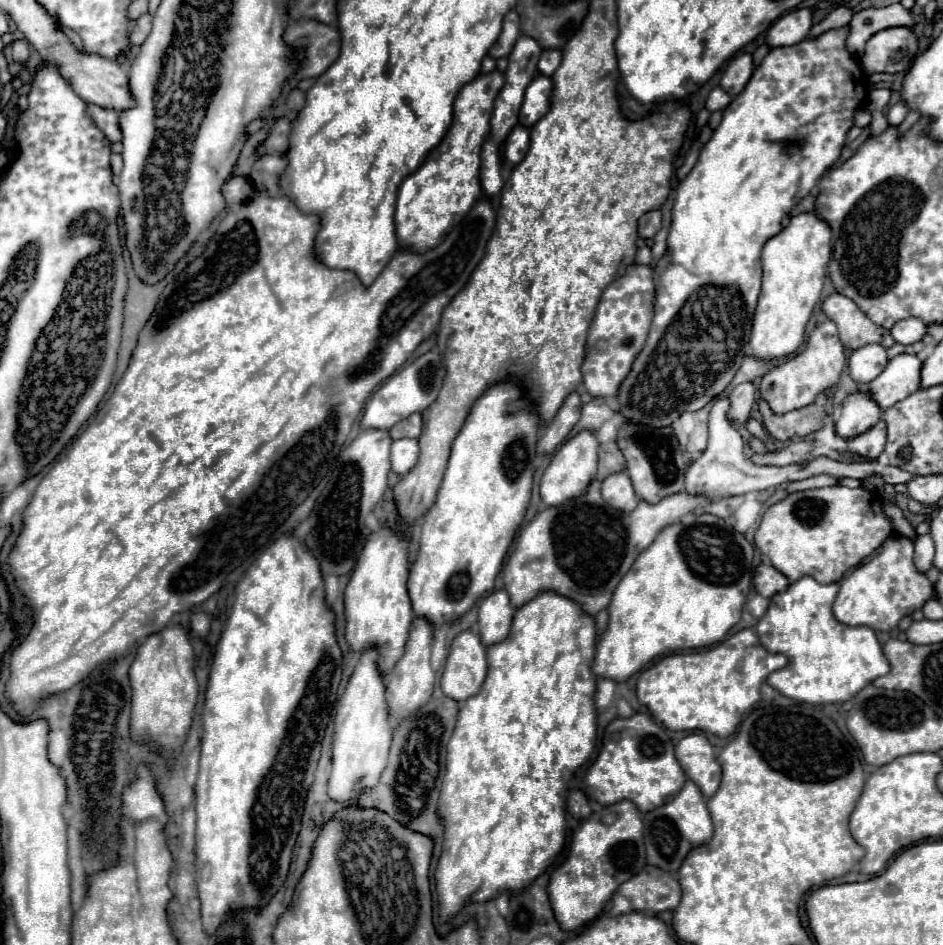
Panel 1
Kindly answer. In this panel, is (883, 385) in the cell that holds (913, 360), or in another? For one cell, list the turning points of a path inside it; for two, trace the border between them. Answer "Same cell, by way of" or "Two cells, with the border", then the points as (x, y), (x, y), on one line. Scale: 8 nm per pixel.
Same cell, by way of (897, 369)

